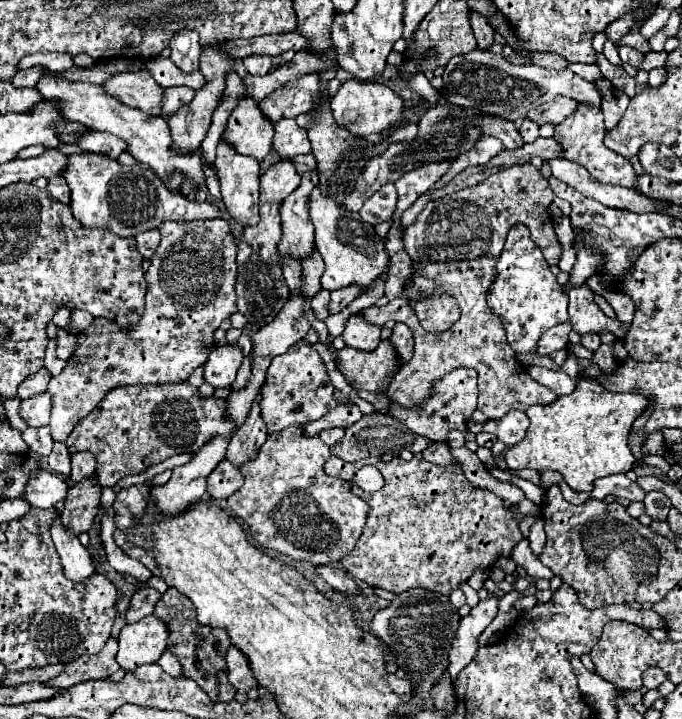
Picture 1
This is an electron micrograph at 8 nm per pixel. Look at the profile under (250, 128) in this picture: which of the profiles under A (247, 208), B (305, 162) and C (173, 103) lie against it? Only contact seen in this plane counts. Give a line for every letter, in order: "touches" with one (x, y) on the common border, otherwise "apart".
A: touches (239, 152)
B: apart
C: apart

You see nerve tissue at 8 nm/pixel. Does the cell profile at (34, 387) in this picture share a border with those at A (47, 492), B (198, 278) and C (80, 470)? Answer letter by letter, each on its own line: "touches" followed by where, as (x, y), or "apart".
A: apart
B: touches (48, 383)
C: apart

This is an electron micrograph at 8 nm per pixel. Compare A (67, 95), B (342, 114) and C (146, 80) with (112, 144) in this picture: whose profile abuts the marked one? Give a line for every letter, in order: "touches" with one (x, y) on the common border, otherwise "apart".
A: touches (112, 134)
B: apart
C: apart

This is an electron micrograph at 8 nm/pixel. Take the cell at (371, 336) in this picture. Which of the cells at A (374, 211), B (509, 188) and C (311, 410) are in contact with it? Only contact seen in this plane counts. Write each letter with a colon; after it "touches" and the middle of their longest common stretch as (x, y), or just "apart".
A: apart
B: touches (368, 322)
C: apart

